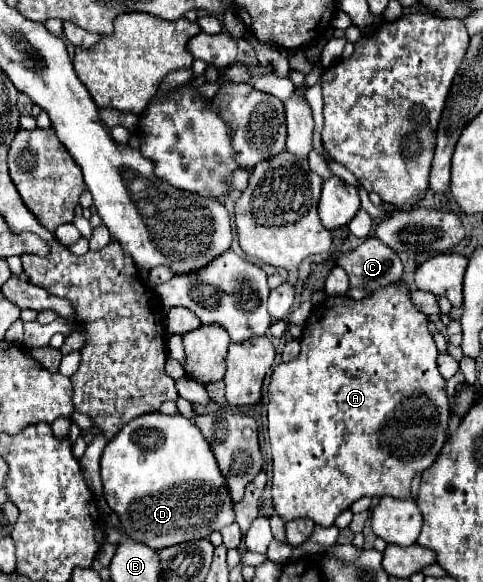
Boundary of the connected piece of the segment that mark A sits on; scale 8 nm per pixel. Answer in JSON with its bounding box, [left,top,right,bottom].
[267,281,449,527]

